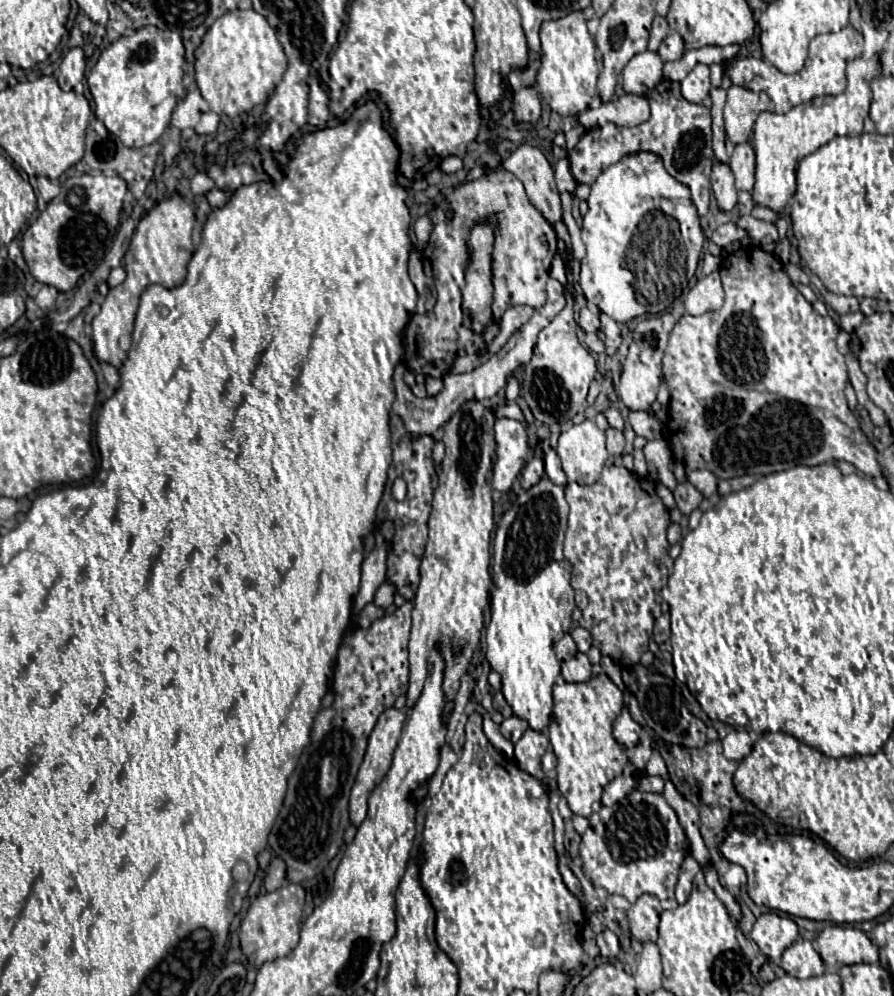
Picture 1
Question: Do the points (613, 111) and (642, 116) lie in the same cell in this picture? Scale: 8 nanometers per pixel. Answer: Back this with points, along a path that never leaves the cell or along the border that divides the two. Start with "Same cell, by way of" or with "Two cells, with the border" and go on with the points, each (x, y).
Same cell, by way of (613, 114)

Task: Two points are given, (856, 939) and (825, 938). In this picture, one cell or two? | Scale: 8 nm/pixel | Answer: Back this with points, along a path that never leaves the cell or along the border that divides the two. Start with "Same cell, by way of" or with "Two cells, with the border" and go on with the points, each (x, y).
Same cell, by way of (841, 950)

